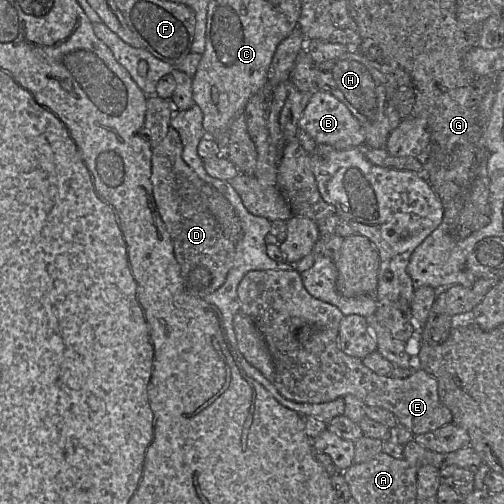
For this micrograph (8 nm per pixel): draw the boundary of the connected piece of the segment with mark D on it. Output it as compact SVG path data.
M169 126L165 138L152 149L151 183L158 212L173 243L186 292L201 298L212 294L225 282L233 266L235 244L223 234L201 196L203 181L182 158L183 144L177 130Z

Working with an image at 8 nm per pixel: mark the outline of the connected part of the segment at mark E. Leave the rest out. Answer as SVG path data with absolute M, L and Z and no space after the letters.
M297 270L249 271L240 281L237 295L239 312L254 321L265 340L274 364L272 383L286 399L320 404L353 395L367 406L390 411L398 425L415 435L453 423L450 410L439 398L437 380L423 369L414 369L407 378L381 376L367 368L361 359L345 354L338 346L343 313L311 296Z

